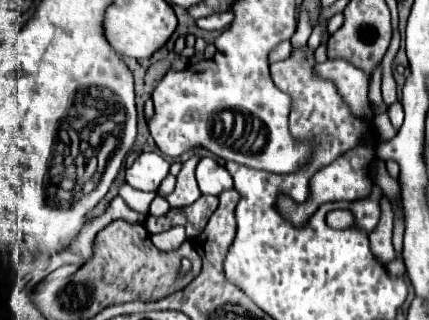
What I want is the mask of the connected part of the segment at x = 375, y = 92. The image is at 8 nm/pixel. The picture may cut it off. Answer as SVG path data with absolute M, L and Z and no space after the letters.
M378 65L374 69L374 75L372 75L372 81L370 81L370 103L378 103L380 111L384 113L386 111L386 105L382 103L382 97L380 97L380 79L382 79L382 65Z

